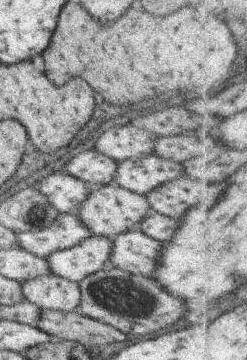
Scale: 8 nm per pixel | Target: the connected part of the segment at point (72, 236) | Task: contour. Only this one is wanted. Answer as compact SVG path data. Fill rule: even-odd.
M61 213L52 223L38 231L18 234L19 244L38 257L48 257L93 236L77 214Z

